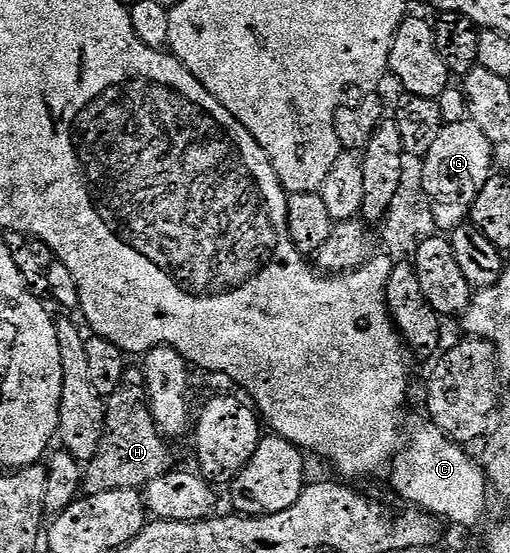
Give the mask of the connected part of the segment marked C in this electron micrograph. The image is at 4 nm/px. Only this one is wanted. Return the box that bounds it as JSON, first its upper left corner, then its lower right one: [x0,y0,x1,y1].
[392,418,491,528]

